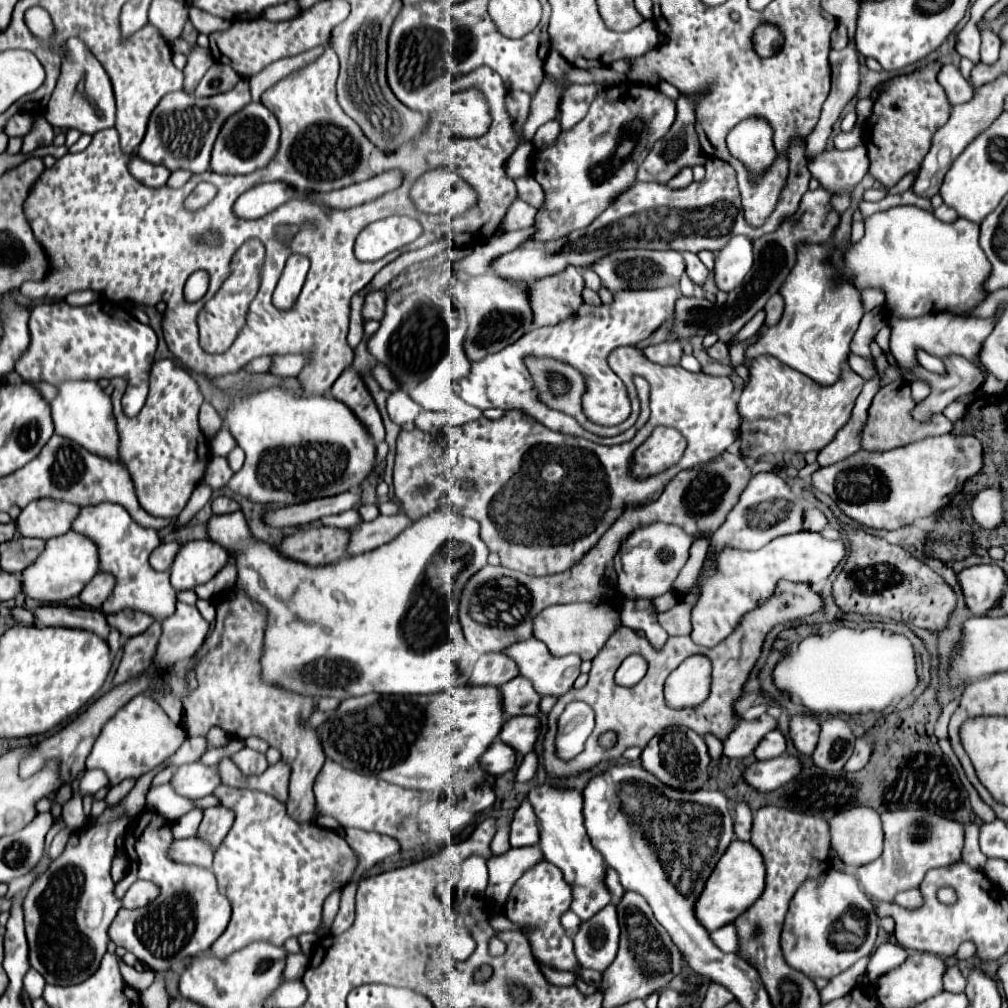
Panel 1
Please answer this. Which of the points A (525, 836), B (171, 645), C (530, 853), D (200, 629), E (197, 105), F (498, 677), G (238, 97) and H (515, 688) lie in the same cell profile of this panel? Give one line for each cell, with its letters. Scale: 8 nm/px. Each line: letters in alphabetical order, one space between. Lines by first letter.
A
B D
C
E G
F
H

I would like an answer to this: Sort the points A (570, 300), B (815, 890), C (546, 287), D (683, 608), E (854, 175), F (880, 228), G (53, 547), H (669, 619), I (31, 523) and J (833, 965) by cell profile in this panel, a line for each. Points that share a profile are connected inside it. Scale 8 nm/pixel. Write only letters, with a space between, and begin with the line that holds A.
A C
B J
D H
E
F
G
I

